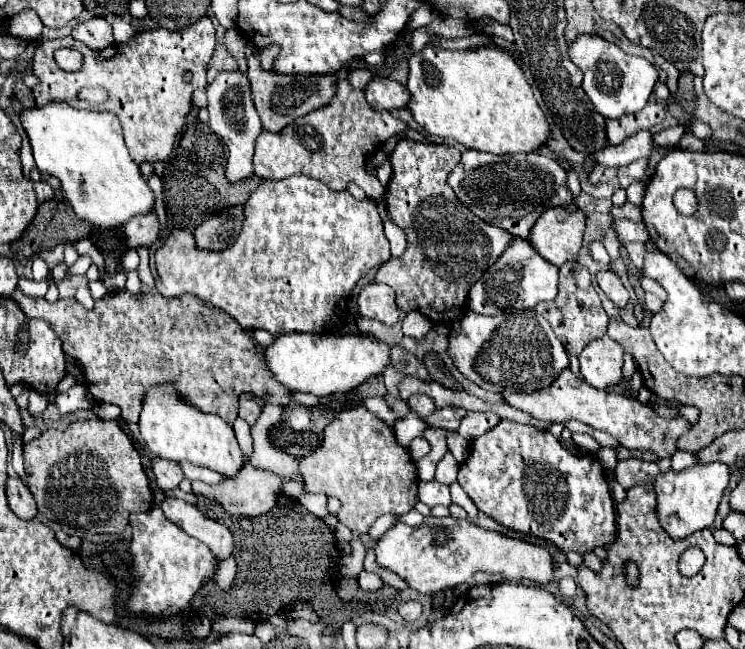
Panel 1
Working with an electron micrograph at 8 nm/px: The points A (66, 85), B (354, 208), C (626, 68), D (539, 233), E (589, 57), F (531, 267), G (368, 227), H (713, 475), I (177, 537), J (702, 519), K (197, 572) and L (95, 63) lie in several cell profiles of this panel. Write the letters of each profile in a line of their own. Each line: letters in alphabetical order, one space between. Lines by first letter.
A L
B G
C E
D
F
H J
I K

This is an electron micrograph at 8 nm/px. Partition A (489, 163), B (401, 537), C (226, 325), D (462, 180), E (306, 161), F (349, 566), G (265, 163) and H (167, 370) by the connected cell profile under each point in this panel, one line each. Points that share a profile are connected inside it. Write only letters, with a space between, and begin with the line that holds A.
A D
B
C H
E G
F

